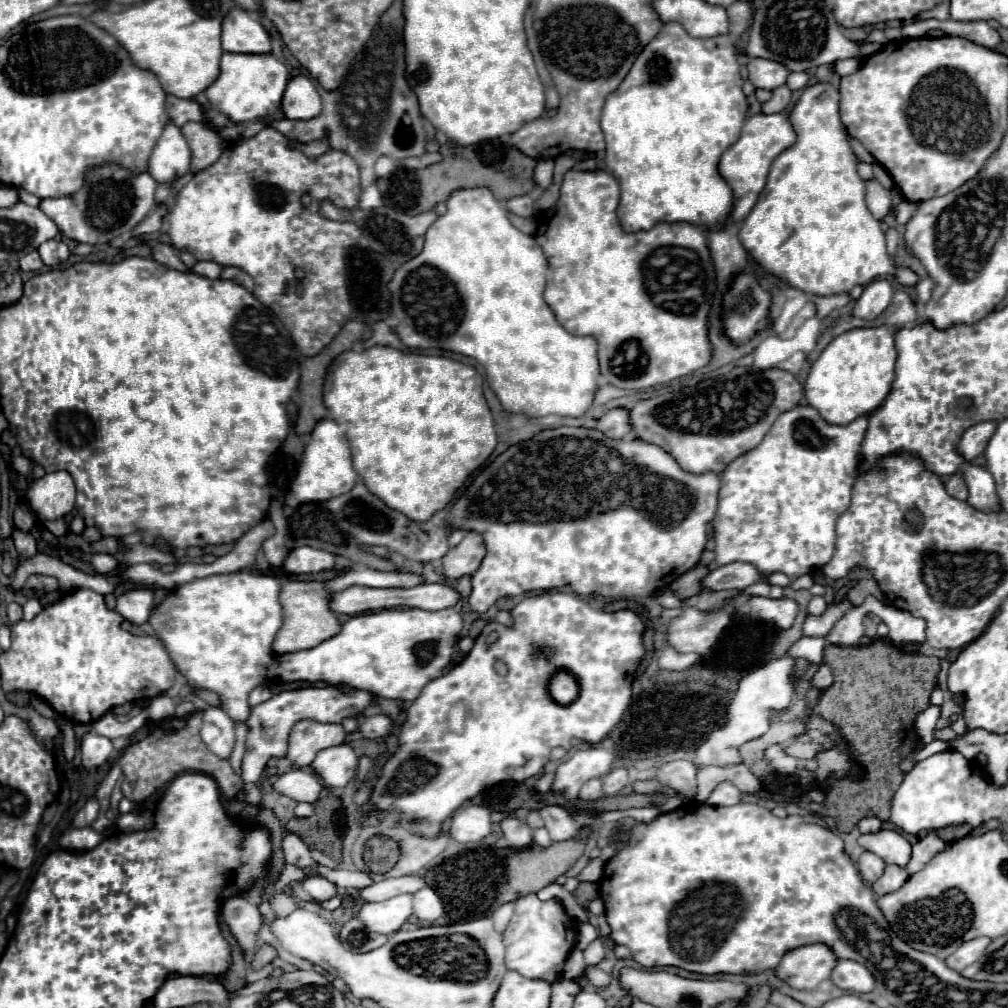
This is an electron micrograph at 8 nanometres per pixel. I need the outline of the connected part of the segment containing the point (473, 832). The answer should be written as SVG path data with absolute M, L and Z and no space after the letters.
M478 804L460 806L450 820L450 836L456 842L478 842L490 834L490 810Z

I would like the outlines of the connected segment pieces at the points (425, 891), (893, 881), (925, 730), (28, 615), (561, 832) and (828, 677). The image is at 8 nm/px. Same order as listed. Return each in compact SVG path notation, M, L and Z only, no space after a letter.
M424 886L422 890L414 892L414 914L420 922L434 922L444 916L442 900L430 886Z
M888 864L884 868L884 874L880 876L880 880L876 880L876 884L872 884L872 890L878 896L882 896L882 894L898 890L906 880L908 880L908 872L904 868L896 866L896 864Z
M928 706L924 712L918 714L916 718L916 732L924 742L932 740L932 730L940 718L940 706Z
M37 599L28 600L23 606L23 619L32 620L38 613L41 612L42 606Z
M546 804L538 812L540 812L540 816L544 820L544 828L550 832L552 840L568 840L568 838L576 836L578 826L574 824L574 820L566 808L556 806L556 804Z
M820 664L818 666L818 672L814 672L810 676L810 688L816 688L816 690L826 690L828 686L832 684L832 670L828 668L828 664Z

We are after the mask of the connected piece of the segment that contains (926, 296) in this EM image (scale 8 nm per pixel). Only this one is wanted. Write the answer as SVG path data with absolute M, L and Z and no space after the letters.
M924 278L924 280L920 280L920 282L918 282L918 286L916 286L916 298L918 298L918 302L926 304L926 302L930 300L932 286L934 286L934 282L932 282L930 278Z

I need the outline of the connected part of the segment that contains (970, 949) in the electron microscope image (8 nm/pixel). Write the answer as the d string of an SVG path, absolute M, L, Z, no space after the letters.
M976 938L976 940L964 942L954 954L946 958L946 966L952 968L954 972L962 972L968 964L974 964L984 954L984 948L988 948L990 942L992 940L988 938Z

